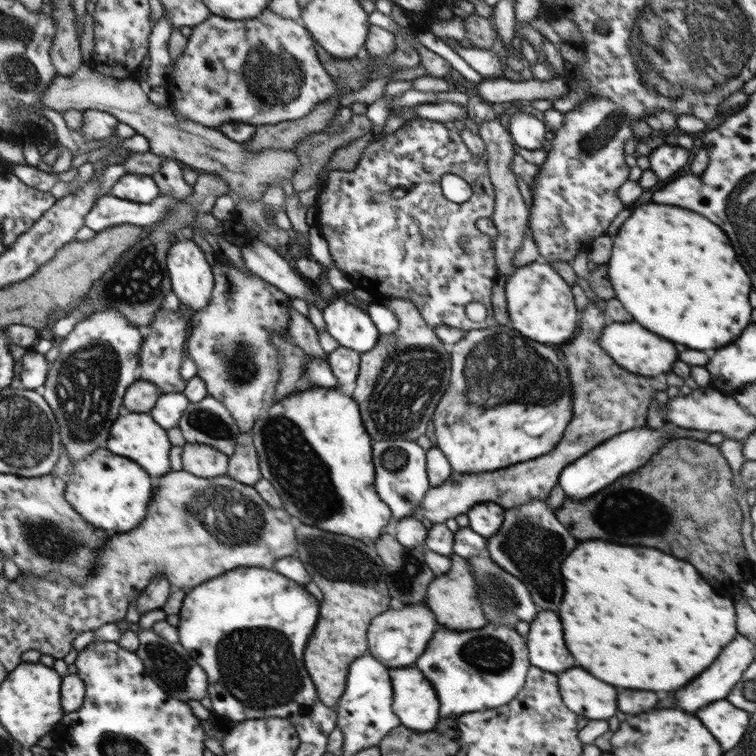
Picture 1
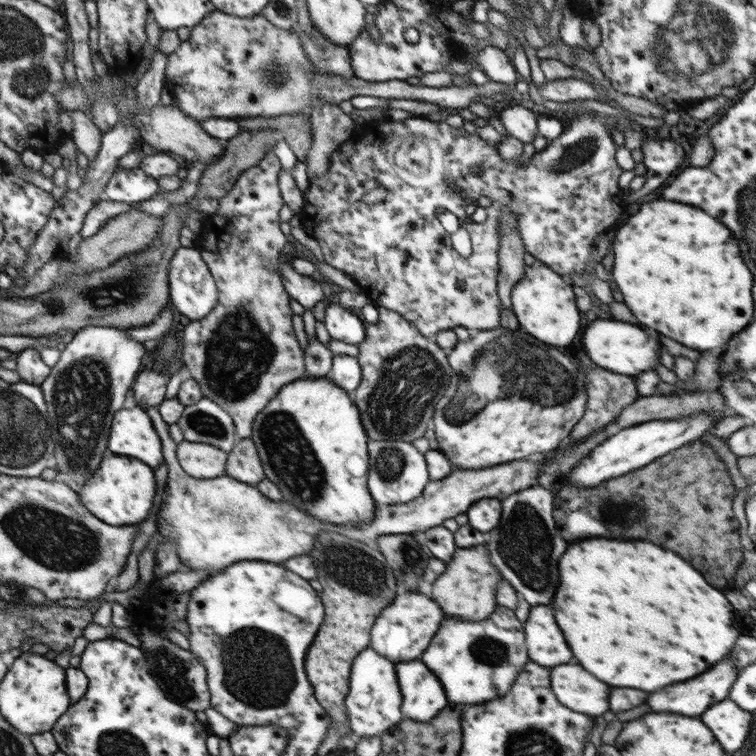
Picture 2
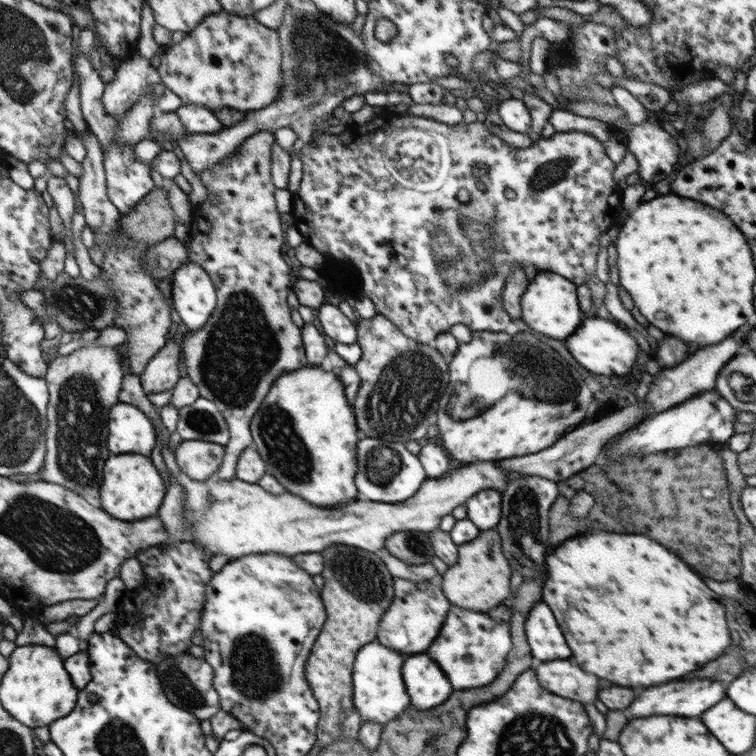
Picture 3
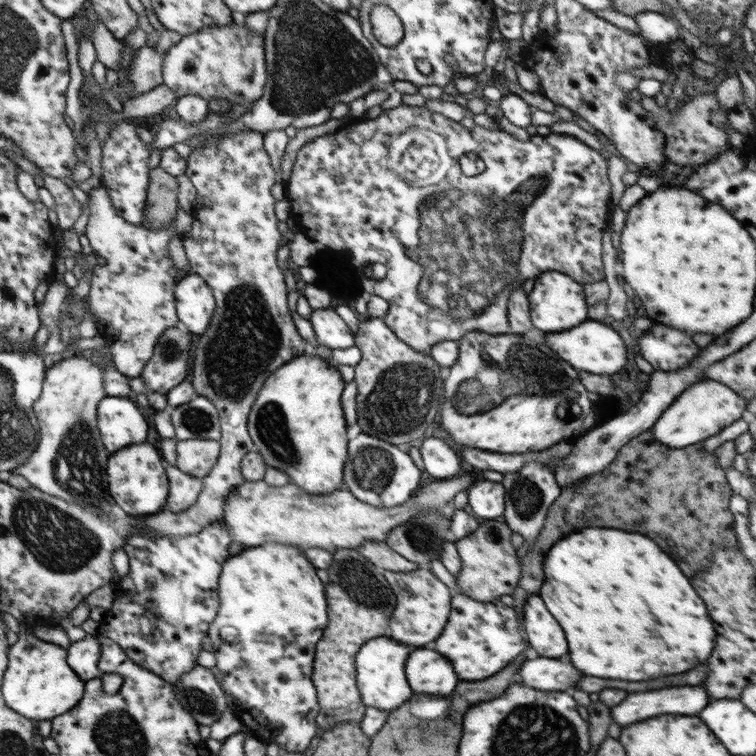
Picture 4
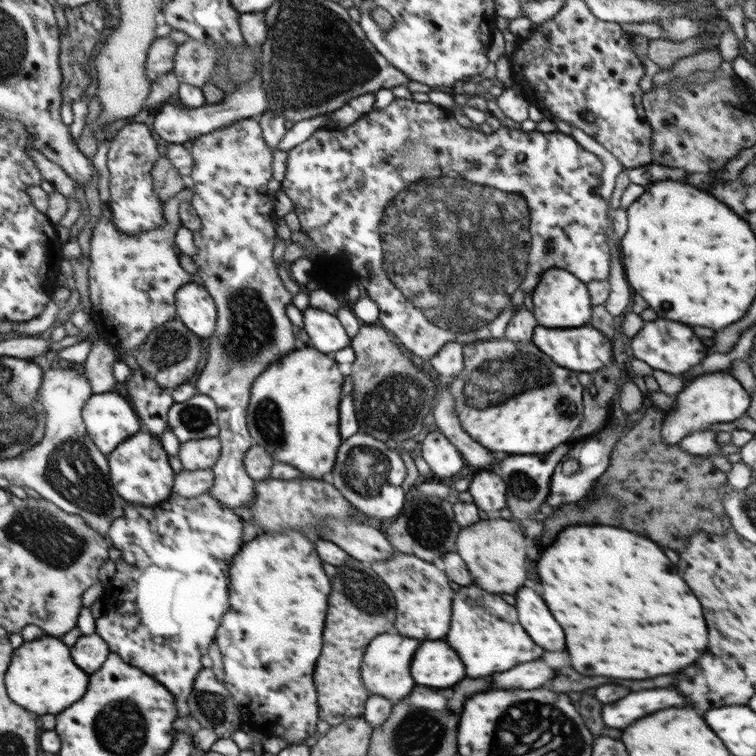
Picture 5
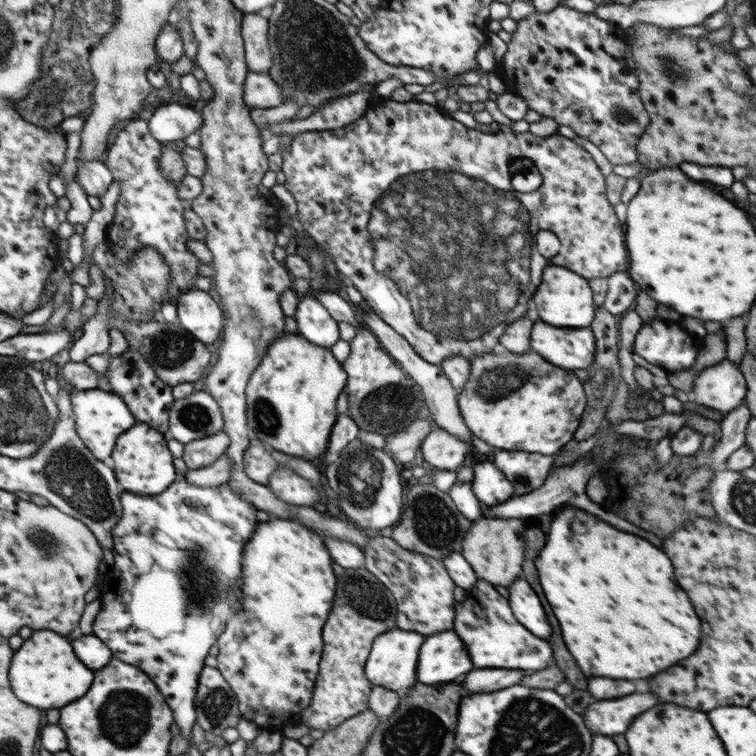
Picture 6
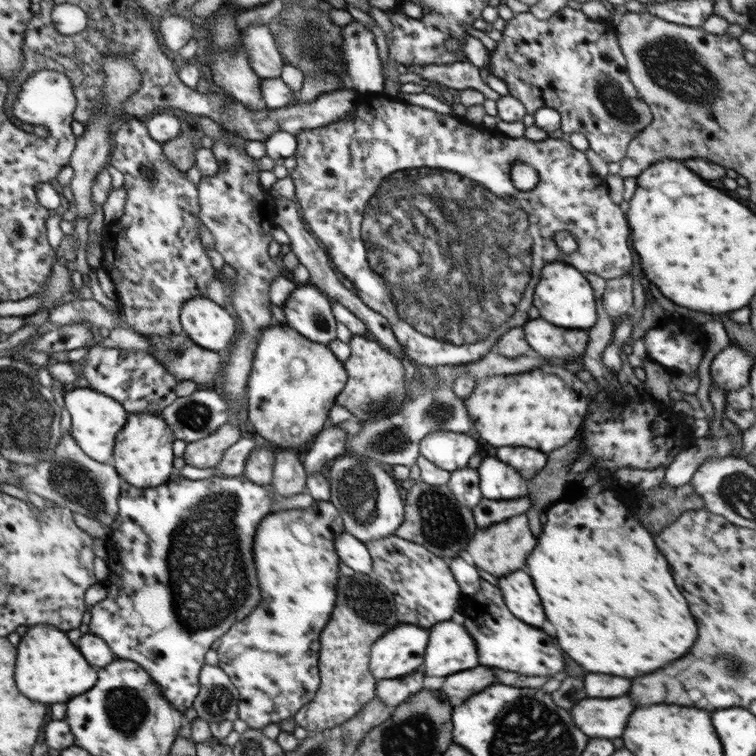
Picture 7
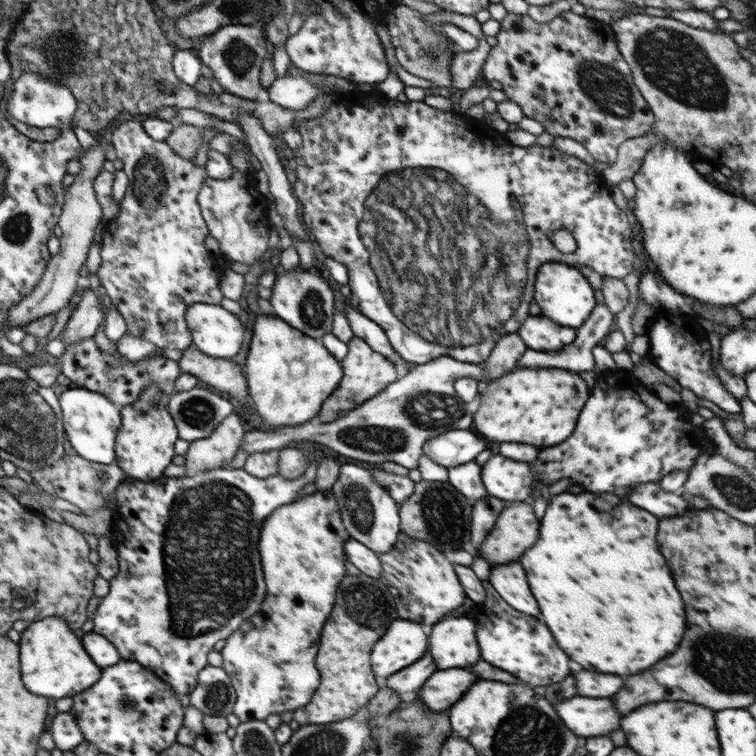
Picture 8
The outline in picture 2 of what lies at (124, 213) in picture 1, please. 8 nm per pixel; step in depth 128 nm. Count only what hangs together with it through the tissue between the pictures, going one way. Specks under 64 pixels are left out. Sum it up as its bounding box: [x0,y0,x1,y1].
[79,160,209,239]

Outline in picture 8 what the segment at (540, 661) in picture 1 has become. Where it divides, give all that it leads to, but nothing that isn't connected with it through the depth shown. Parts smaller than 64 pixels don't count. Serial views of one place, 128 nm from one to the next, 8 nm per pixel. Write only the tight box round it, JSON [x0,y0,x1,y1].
[489,562,538,616]

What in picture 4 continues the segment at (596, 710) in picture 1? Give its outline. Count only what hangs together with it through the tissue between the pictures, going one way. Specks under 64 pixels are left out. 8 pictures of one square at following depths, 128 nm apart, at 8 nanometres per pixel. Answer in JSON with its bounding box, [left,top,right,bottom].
[518,658,582,691]

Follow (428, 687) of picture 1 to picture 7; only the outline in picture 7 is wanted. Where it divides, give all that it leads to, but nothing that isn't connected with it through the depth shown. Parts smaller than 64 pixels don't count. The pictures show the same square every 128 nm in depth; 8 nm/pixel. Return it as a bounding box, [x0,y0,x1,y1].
[422,620,478,676]

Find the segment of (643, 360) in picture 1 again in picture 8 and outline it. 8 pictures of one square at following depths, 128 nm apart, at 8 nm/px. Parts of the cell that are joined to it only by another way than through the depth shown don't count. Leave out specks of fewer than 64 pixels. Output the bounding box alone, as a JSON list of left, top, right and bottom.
[518,316,576,352]

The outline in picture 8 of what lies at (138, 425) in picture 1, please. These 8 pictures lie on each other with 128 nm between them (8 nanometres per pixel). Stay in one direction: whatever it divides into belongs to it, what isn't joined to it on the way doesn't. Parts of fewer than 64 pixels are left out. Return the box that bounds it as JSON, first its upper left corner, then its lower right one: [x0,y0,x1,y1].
[59,386,120,465]

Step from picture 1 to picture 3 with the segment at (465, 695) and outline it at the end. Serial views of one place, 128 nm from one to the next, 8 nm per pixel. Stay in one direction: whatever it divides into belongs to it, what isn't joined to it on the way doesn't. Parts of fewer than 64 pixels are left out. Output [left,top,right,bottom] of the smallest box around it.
[426,606,515,690]

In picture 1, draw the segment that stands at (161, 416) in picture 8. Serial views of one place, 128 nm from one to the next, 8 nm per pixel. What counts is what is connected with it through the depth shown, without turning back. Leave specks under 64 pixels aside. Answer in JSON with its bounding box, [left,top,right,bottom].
[68,448,151,534]

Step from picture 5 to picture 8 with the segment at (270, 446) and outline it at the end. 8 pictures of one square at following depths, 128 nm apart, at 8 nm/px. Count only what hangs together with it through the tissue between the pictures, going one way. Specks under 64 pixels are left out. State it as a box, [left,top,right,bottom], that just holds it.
[246,314,343,430]

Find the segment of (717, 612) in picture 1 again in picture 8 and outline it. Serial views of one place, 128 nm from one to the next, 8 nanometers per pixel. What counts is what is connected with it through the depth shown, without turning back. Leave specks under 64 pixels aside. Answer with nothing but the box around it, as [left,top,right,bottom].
[520,494,686,674]

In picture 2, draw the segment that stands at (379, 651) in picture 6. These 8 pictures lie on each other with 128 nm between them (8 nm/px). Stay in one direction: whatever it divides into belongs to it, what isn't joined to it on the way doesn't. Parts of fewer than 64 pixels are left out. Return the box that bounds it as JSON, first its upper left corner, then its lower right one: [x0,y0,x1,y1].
[345,648,403,738]

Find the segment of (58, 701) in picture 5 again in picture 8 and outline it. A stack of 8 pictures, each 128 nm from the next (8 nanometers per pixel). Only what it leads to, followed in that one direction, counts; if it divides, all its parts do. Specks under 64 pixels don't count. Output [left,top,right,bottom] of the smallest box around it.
[20,617,103,698]

